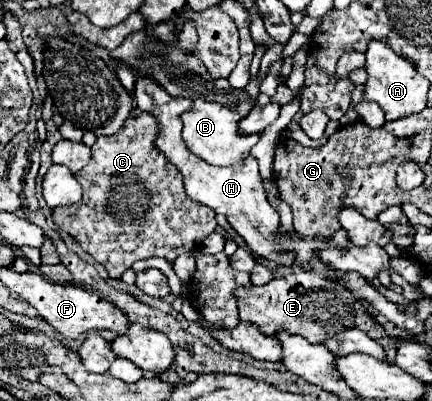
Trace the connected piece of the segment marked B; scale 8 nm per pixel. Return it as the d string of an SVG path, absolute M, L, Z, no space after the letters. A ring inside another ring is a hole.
M143 28L143 30L129 34L129 38L125 38L125 42L117 50L113 50L109 56L125 64L137 76L151 78L175 98L197 96L193 98L191 108L181 114L181 122L183 122L185 144L201 160L213 166L235 166L259 142L261 138L259 134L241 136L237 130L239 122L249 114L255 102L251 102L243 90L231 88L227 80L211 78L205 66L201 66L201 62L193 54L185 54L185 50L177 48L175 44L173 46L163 44L159 38L149 34L147 28Z

